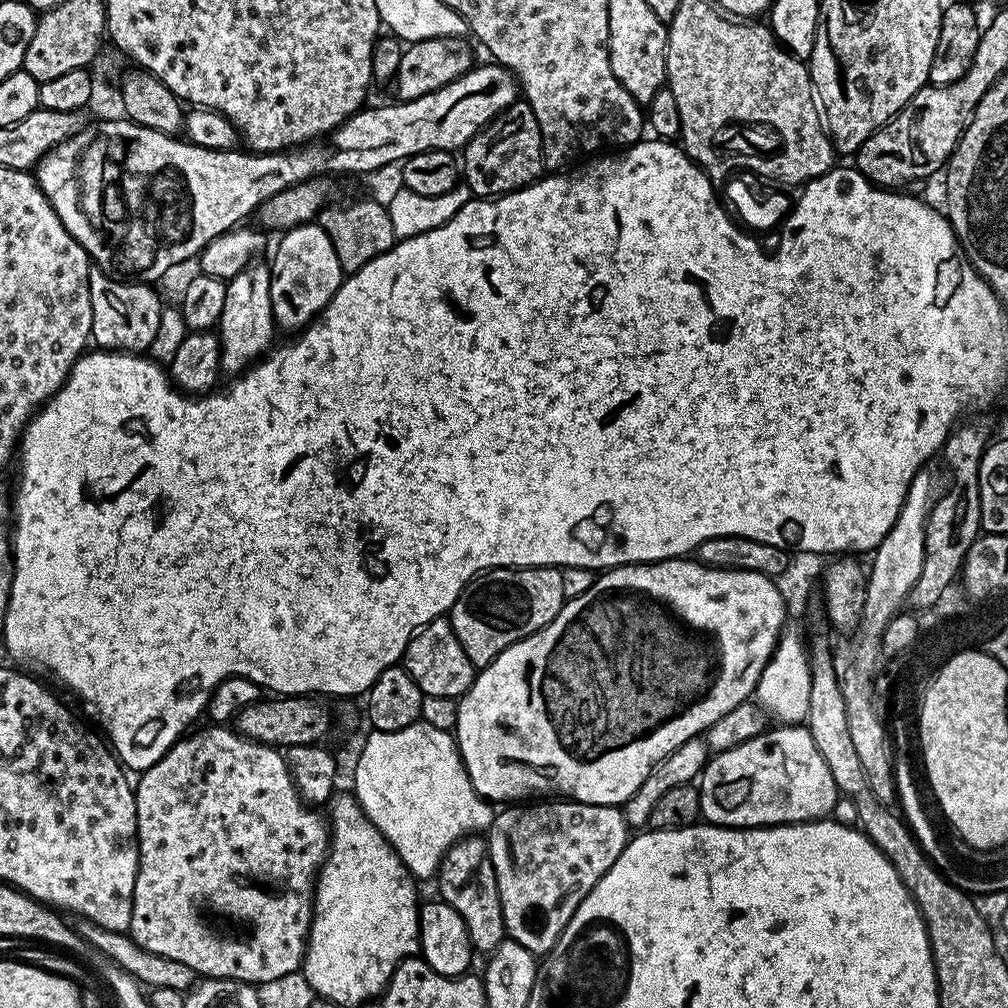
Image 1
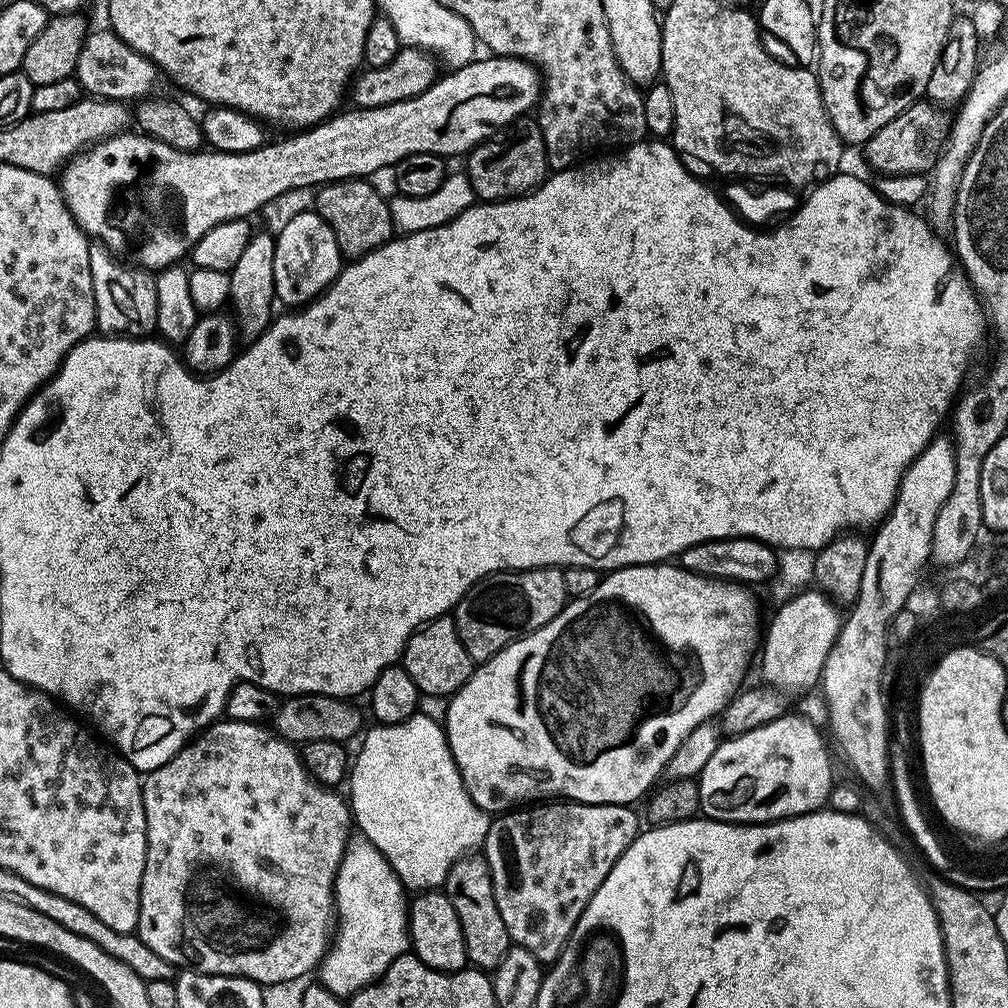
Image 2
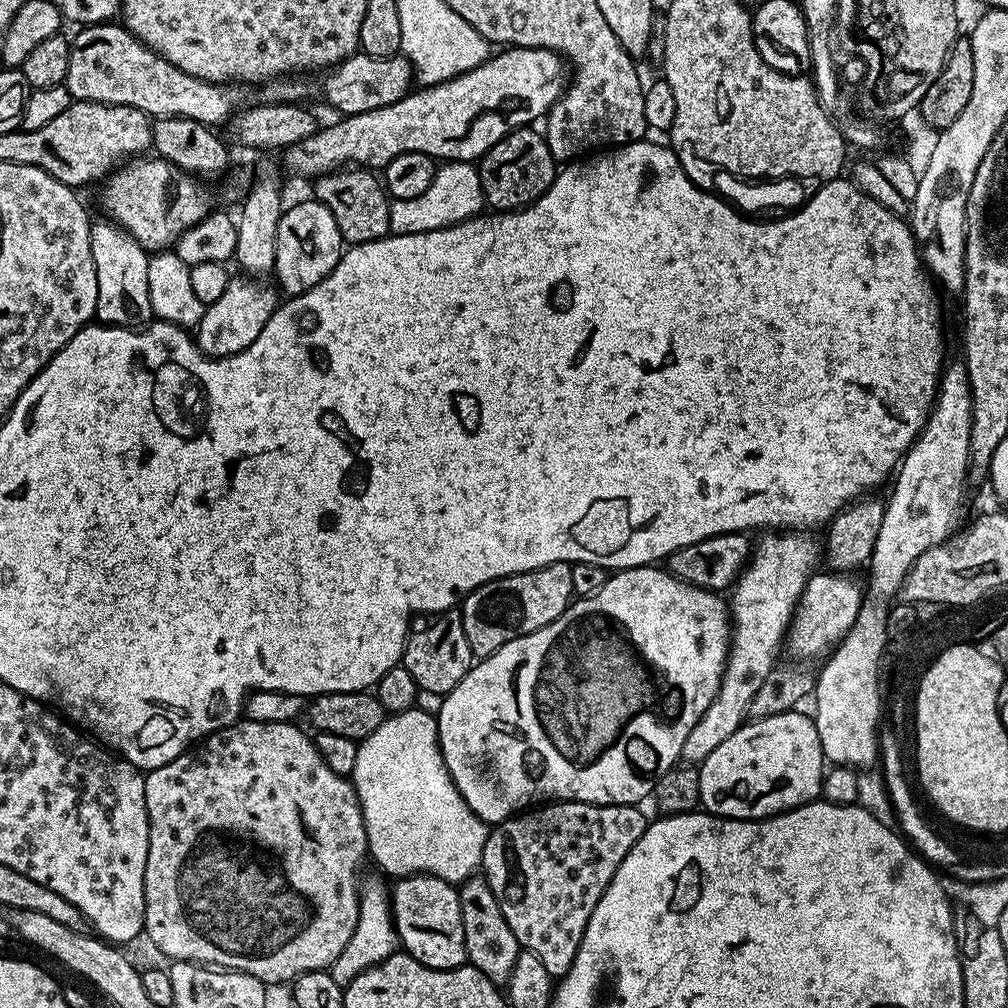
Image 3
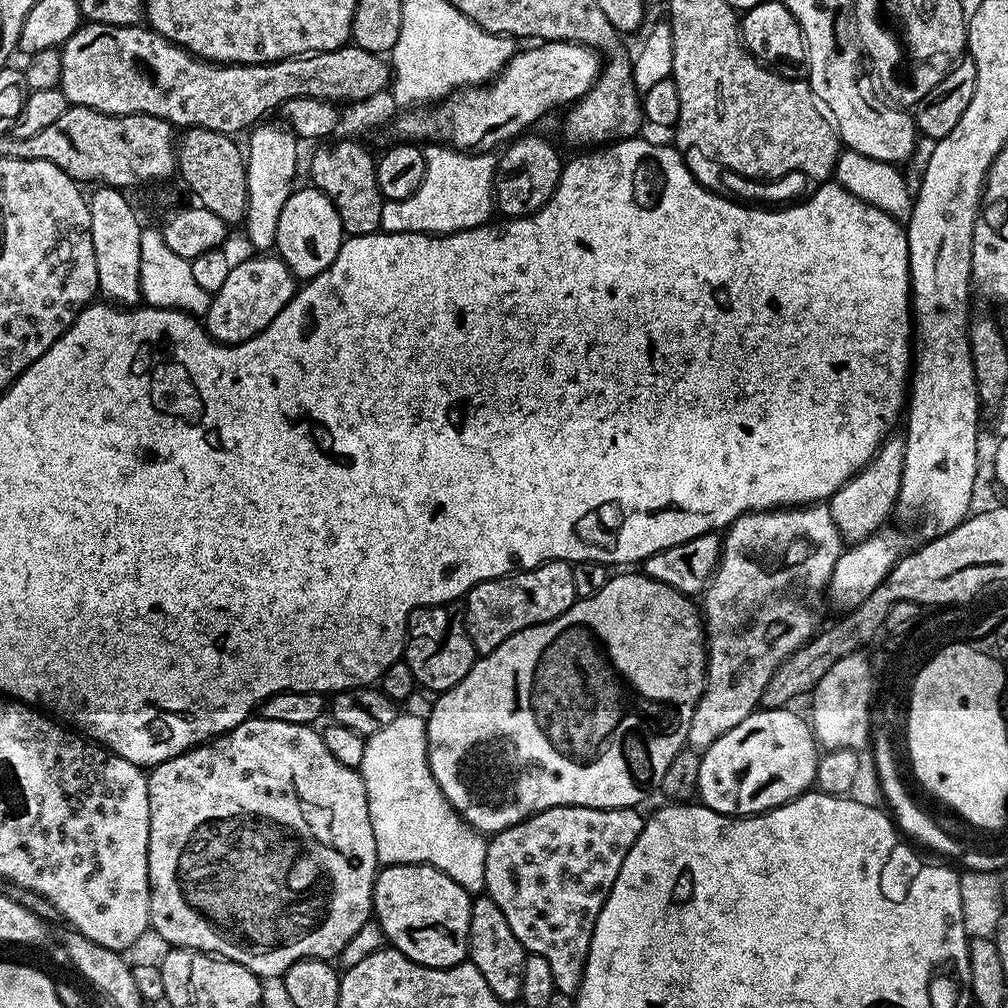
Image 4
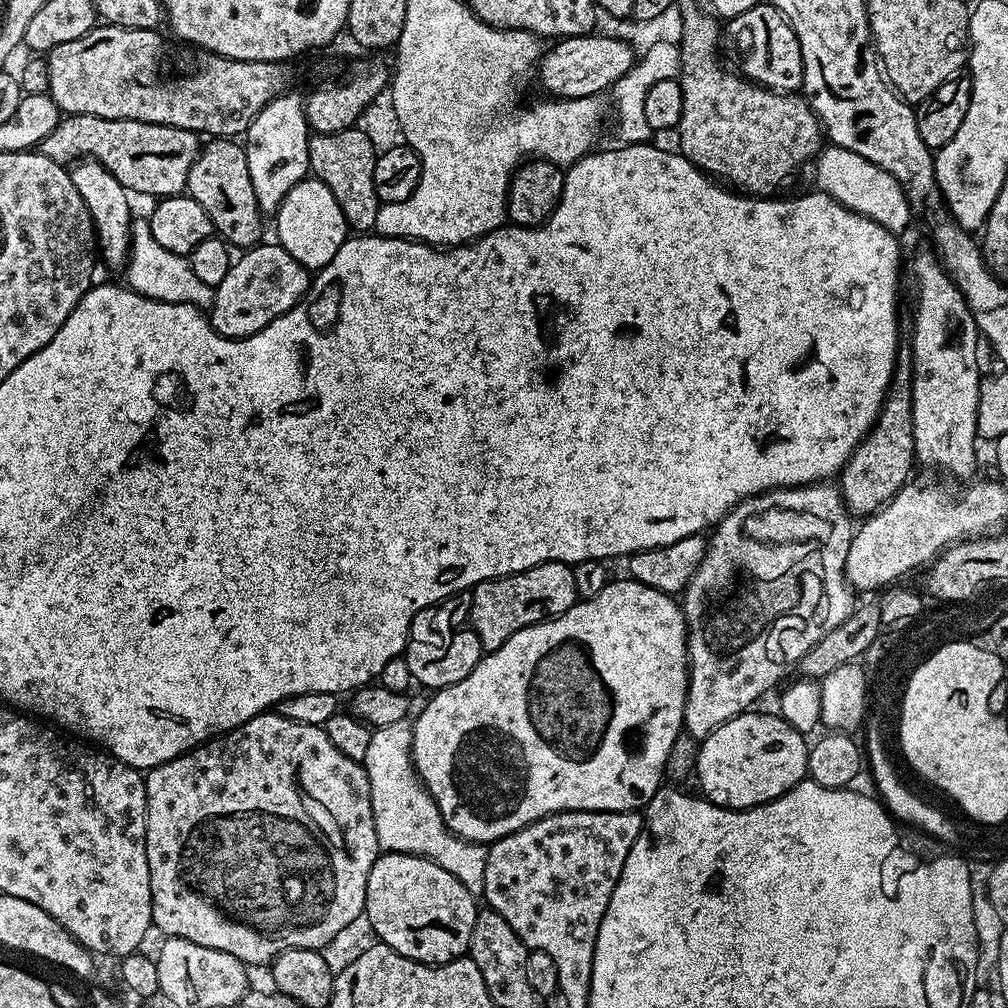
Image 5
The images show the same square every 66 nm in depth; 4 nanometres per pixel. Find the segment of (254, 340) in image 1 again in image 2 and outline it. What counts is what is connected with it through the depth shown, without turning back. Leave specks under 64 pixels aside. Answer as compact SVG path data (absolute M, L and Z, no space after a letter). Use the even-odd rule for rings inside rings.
M253 231L250 242L238 257L238 262L232 267L228 278L228 295L231 311L234 313L234 323L241 337L251 342L268 329L273 319L272 295L278 292L278 240L268 232Z

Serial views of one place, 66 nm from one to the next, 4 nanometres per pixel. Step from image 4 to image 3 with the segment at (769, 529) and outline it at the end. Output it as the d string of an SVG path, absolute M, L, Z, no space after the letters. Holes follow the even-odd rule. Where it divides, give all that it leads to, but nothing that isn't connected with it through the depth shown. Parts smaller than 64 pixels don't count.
M768 530L761 536L764 537L757 544L755 541L746 567L737 575L730 589L732 635L720 689L714 702L706 706L706 714L694 722L694 730L690 730L680 751L681 757L692 766L703 764L718 746L722 746L722 742L726 742L726 738L730 738L730 734L734 734L734 730L745 723L748 706L754 694L758 694L758 686L762 686L766 674L770 674L777 663L776 654L779 650L781 652L785 643L796 603L800 601L808 577L817 567L816 559L822 556L821 545L819 548L808 537L811 535L800 530Z

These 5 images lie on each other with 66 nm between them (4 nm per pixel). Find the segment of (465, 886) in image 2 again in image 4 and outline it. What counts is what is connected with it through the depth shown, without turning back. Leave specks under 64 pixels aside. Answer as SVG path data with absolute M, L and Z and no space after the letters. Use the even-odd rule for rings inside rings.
M486 894L477 895L470 906L468 960L479 970L482 978L486 978L486 986L494 990L499 1000L520 1000L525 955L522 942L514 938L514 930L510 930L510 922L506 922L506 914L502 914L502 910L498 910L498 906Z

